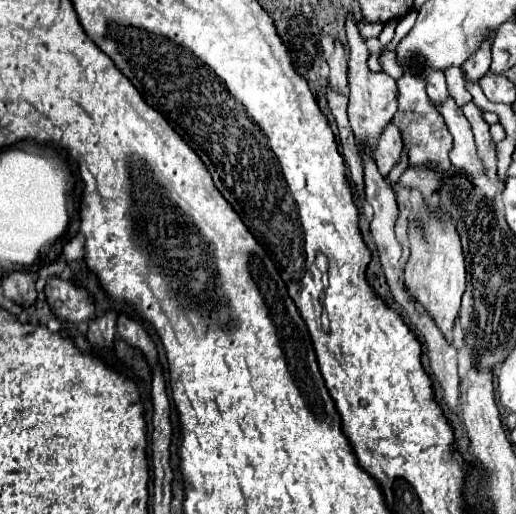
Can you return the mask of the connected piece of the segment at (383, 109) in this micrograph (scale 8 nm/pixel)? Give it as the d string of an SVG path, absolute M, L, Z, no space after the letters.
M352 17L346 19L346 35L348 35L348 85L350 85L350 101L348 101L348 117L350 117L350 125L352 131L356 135L356 143L362 153L368 153L370 157L374 157L374 149L378 145L378 139L382 135L382 131L386 129L386 125L392 121L394 113L396 113L396 81L386 75L386 73L372 73L366 65L368 61L368 47L364 43L364 39L358 33L358 27L354 23Z

